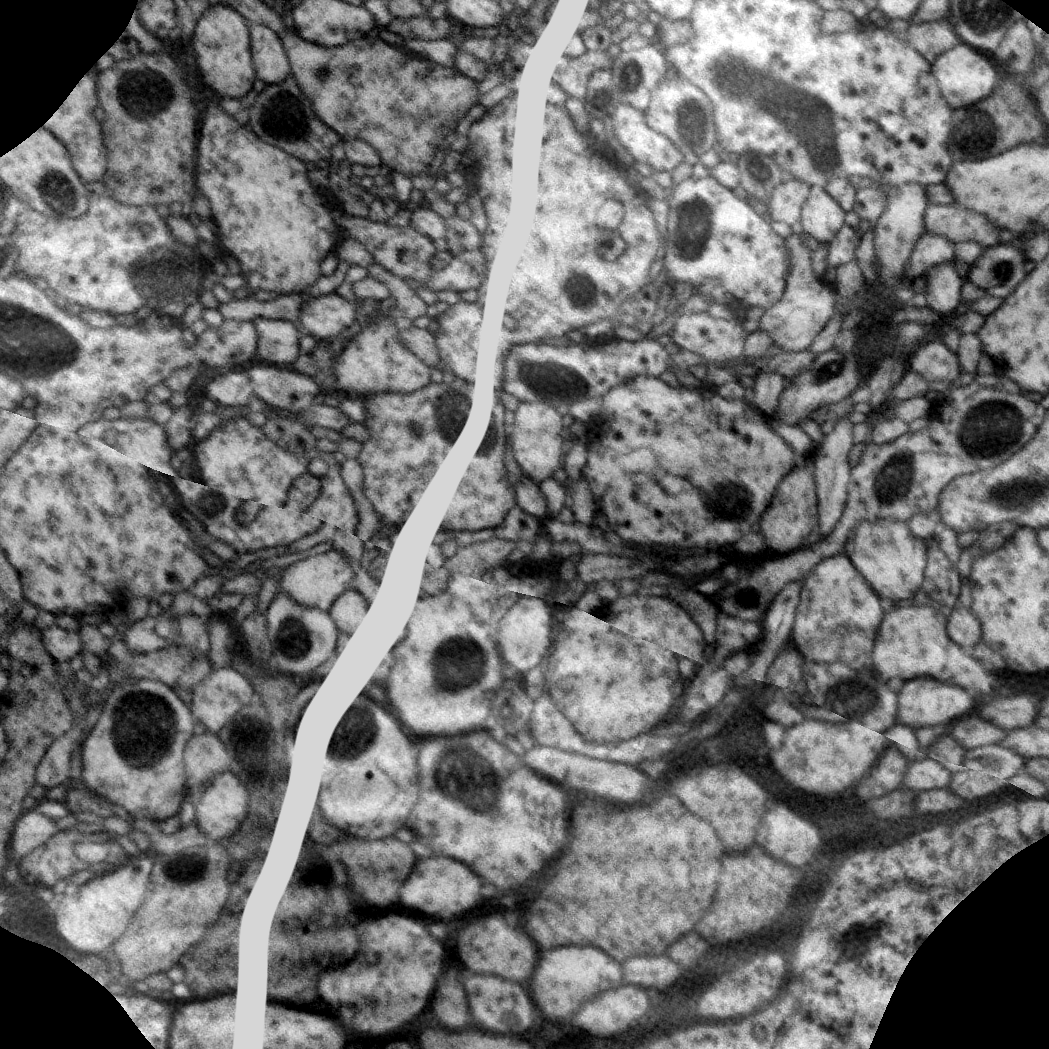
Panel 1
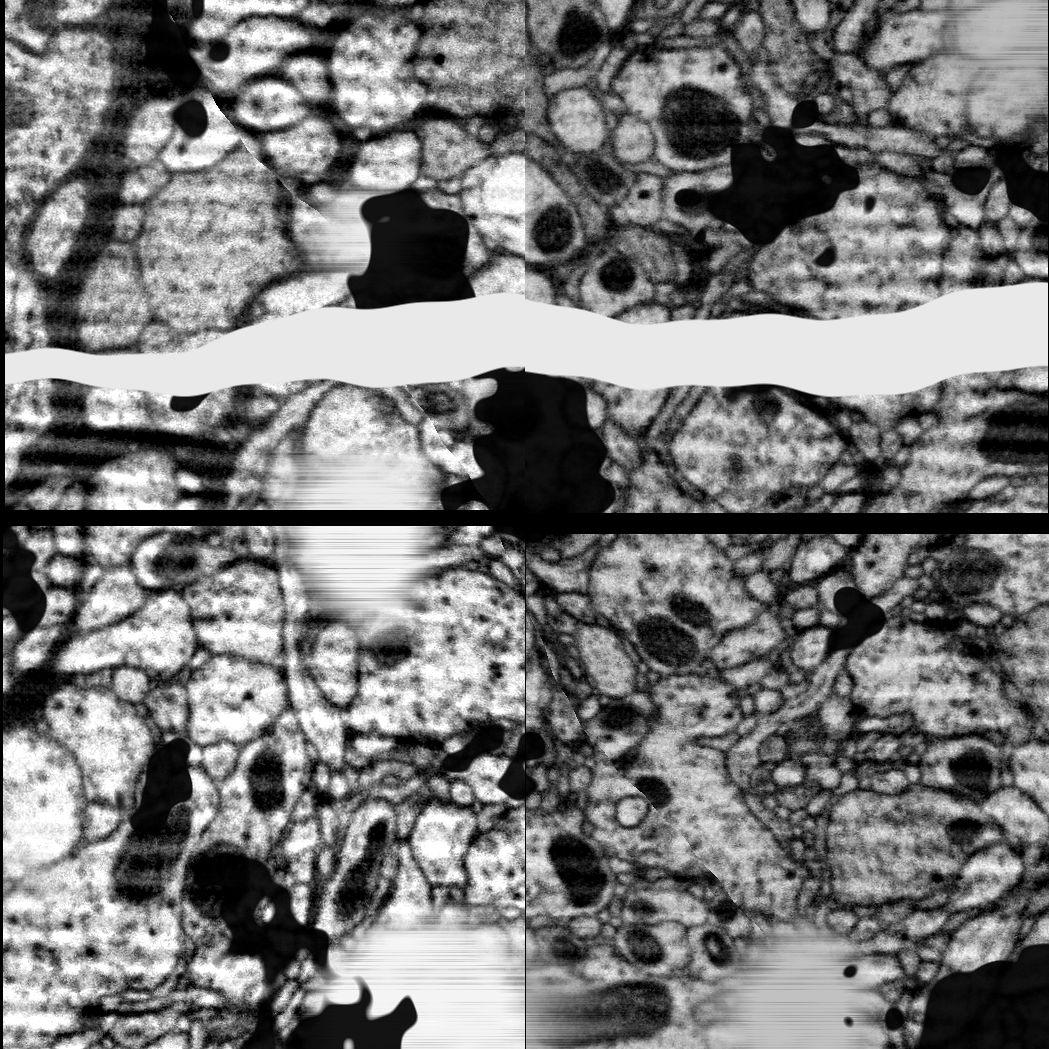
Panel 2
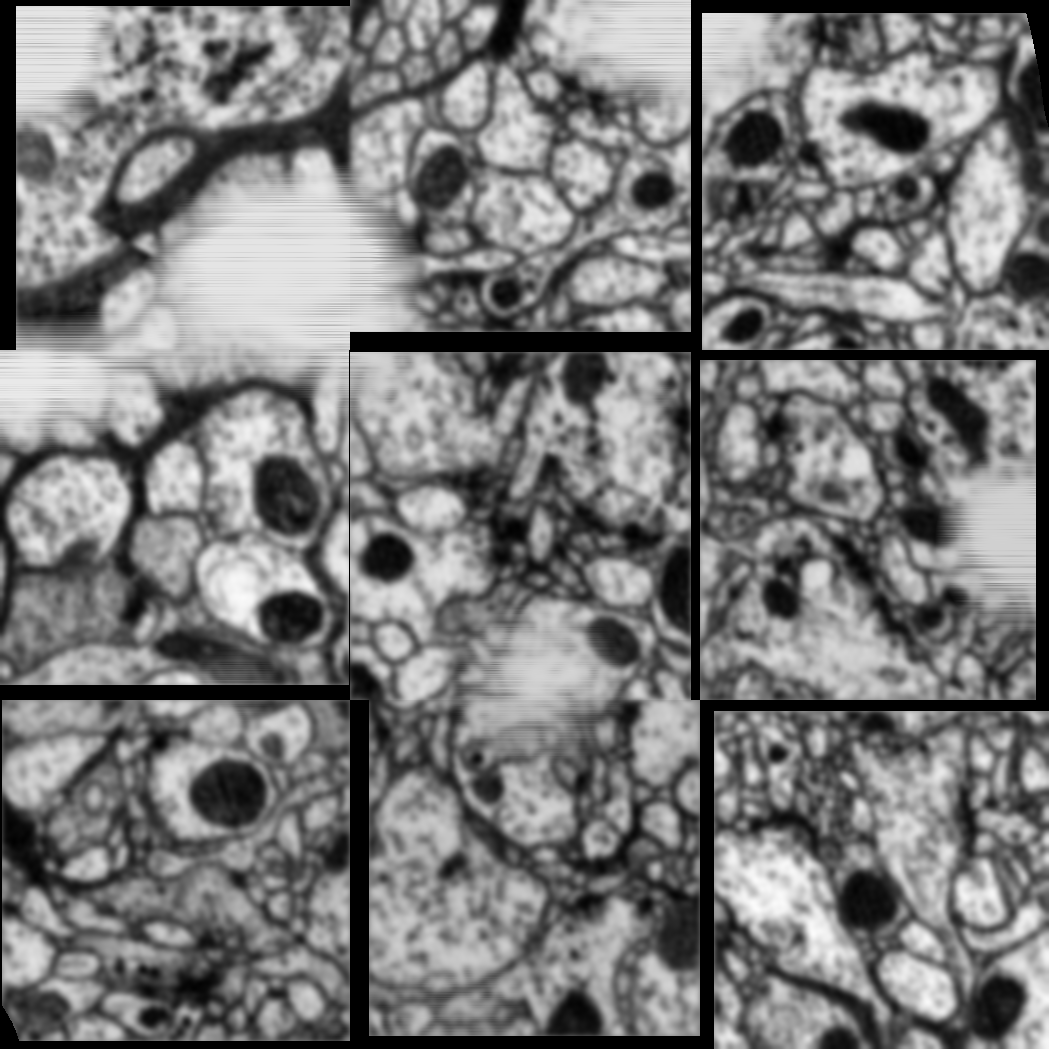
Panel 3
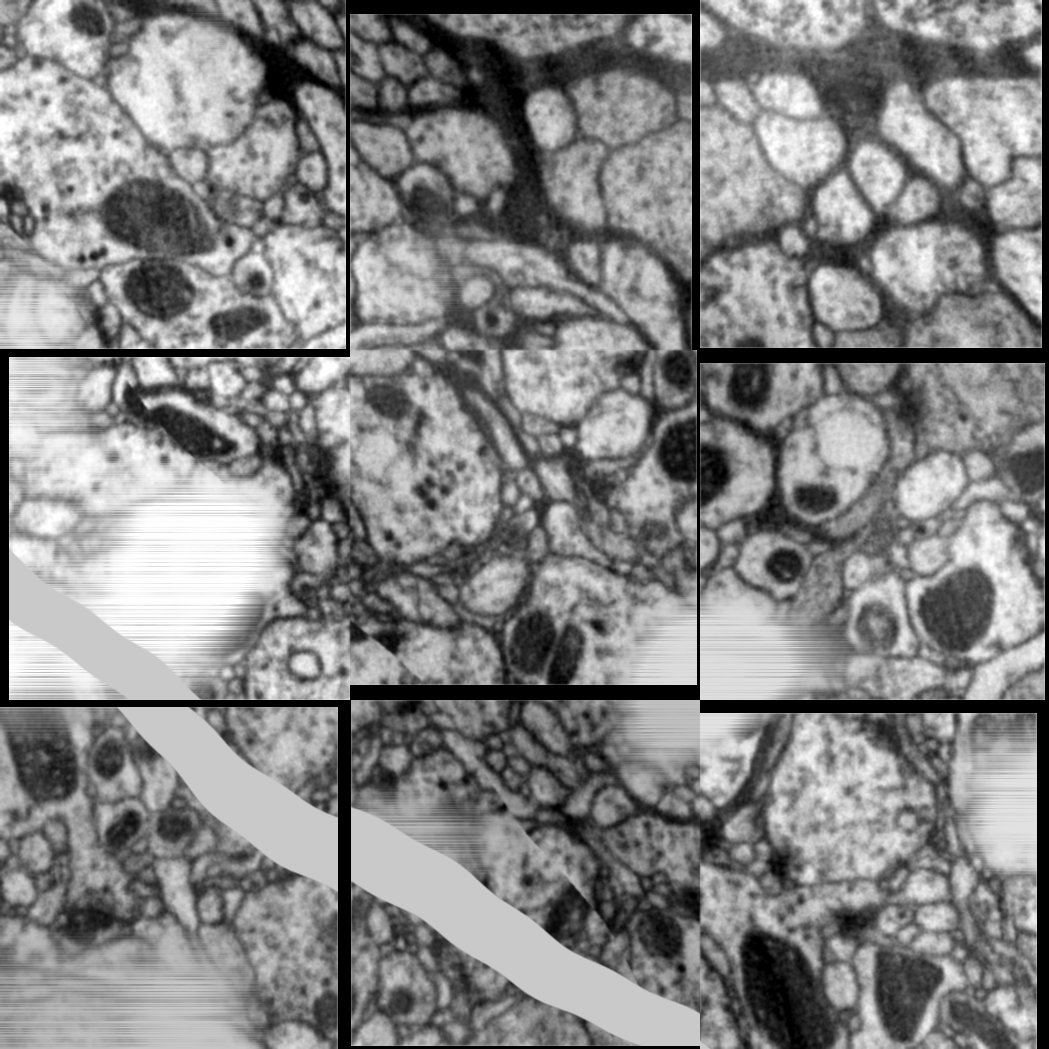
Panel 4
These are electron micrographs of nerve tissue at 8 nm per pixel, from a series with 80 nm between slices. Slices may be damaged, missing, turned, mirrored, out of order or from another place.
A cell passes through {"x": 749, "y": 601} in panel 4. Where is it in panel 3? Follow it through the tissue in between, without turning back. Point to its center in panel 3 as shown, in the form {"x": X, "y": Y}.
{"x": 422, "y": 676}

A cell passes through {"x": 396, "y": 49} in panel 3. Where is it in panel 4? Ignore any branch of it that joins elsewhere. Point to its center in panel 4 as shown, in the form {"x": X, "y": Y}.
{"x": 403, "y": 64}

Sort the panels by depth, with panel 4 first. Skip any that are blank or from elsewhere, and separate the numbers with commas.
4, 2, 1, 3

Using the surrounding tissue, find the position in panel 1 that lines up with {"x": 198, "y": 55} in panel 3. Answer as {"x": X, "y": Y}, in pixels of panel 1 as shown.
{"x": 859, "y": 980}

